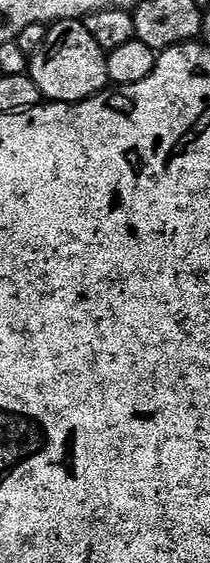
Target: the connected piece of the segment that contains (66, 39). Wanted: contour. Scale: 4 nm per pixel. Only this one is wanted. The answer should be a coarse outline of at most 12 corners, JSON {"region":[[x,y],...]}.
{"region":[[80,18],[52,23],[27,73],[42,99],[84,102],[110,85]]}

